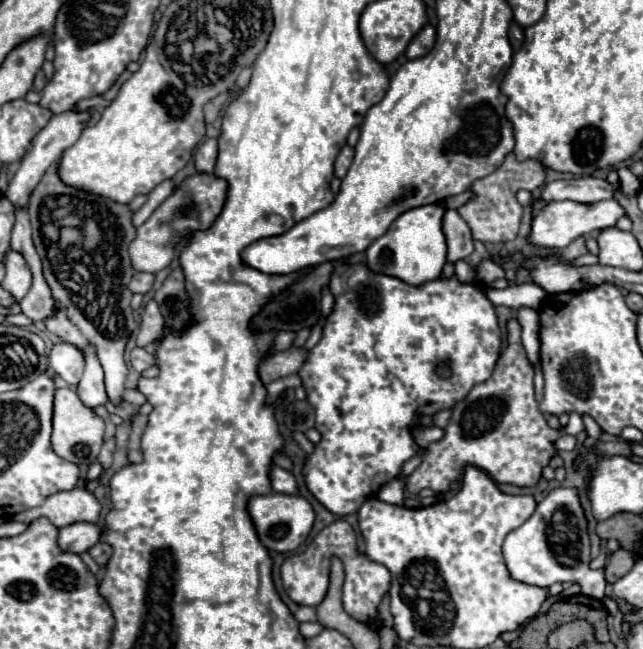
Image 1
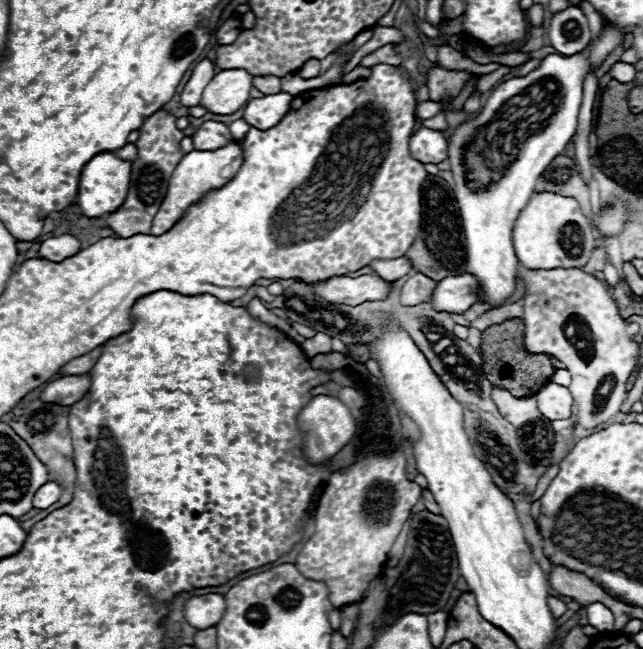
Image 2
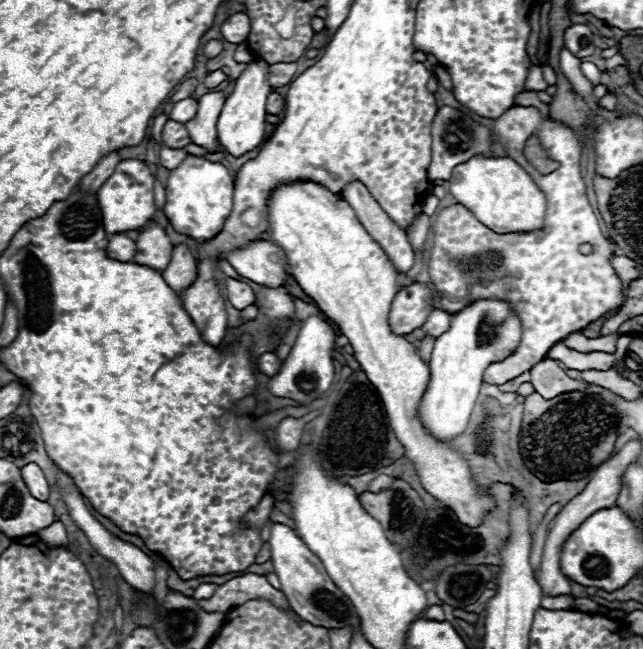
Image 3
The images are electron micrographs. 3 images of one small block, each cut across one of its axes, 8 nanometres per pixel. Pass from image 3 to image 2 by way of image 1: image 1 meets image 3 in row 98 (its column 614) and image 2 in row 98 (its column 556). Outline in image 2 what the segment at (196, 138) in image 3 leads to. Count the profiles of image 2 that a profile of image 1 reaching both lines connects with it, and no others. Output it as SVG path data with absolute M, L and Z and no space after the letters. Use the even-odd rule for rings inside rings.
M222 70L204 88L200 106L212 114L232 114L248 102L252 76L246 70Z

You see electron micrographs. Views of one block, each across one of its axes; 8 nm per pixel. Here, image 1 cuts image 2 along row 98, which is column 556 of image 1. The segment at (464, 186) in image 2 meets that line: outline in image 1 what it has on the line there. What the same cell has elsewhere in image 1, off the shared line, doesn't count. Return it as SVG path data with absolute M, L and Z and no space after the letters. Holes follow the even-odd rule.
M554 488L536 506L534 514L504 540L504 558L510 574L526 584L548 588L554 582L578 582L582 594L590 598L604 598L604 570L588 568L590 562L590 538L588 520L580 504L576 488Z

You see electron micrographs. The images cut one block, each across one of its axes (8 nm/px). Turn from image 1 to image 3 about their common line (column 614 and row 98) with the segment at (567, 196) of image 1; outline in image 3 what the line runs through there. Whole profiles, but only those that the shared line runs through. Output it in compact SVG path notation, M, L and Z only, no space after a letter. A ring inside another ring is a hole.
M186 98L186 100L180 100L180 102L174 104L174 108L170 112L170 118L174 122L186 124L188 120L192 120L196 116L196 110L198 110L198 102L194 98Z

